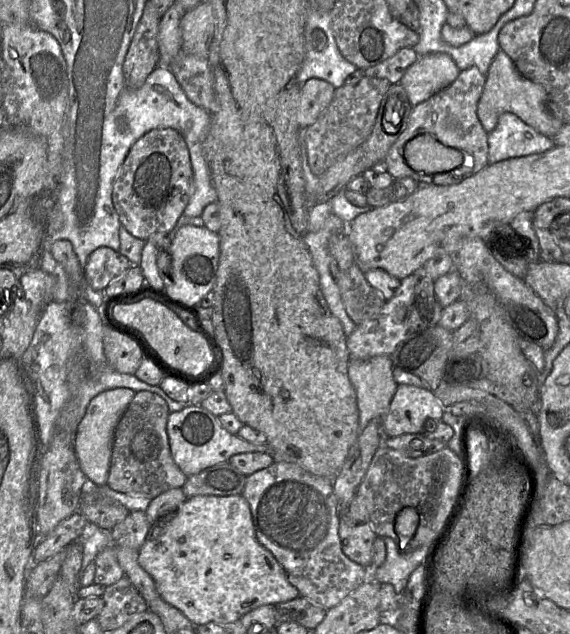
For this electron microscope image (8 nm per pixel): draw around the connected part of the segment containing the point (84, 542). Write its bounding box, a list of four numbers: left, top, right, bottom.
[76,522,112,586]

